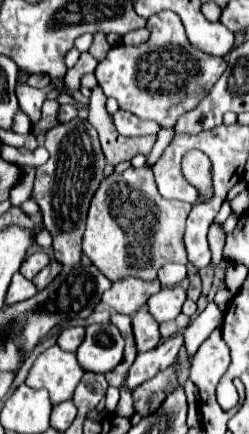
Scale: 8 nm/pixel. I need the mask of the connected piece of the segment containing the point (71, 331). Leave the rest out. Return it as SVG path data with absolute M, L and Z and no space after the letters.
M75 326L75 328L67 328L59 334L57 338L57 346L67 350L67 352L75 352L79 348L79 344L83 342L85 336L85 328L83 326Z

